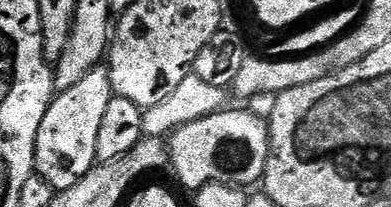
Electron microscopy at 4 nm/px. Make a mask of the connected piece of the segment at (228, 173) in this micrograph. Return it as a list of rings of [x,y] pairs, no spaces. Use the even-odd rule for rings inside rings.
[[[223,108],[217,114],[184,124],[168,138],[170,151],[169,165],[174,166],[174,174],[186,186],[201,188],[213,182],[222,182],[226,186],[250,188],[250,185],[261,183],[262,173],[270,155],[270,127],[267,119],[250,110],[230,110]]]

